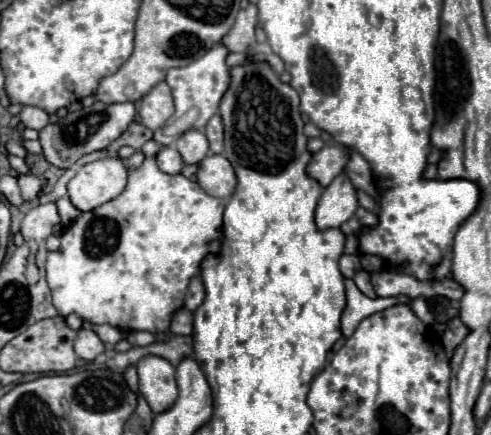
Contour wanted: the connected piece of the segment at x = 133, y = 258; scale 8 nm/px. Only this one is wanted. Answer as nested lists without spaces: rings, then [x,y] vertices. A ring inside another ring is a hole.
[[[146,158],[142,162],[140,168],[128,168],[128,184],[124,188],[124,192],[98,206],[92,212],[82,212],[60,236],[60,250],[50,252],[48,254],[48,262],[46,262],[46,274],[48,274],[48,286],[52,290],[52,300],[60,312],[60,316],[68,316],[68,314],[78,314],[82,320],[86,322],[94,322],[94,324],[110,324],[116,326],[120,330],[148,330],[148,332],[164,332],[170,326],[170,318],[174,316],[176,310],[180,310],[184,306],[184,294],[188,288],[188,282],[192,276],[196,276],[200,272],[200,260],[208,254],[208,252],[216,252],[218,250],[218,240],[220,240],[220,224],[222,224],[222,212],[226,208],[226,200],[224,198],[216,198],[206,194],[196,182],[184,178],[182,174],[170,176],[158,170],[156,160],[154,158]]]

